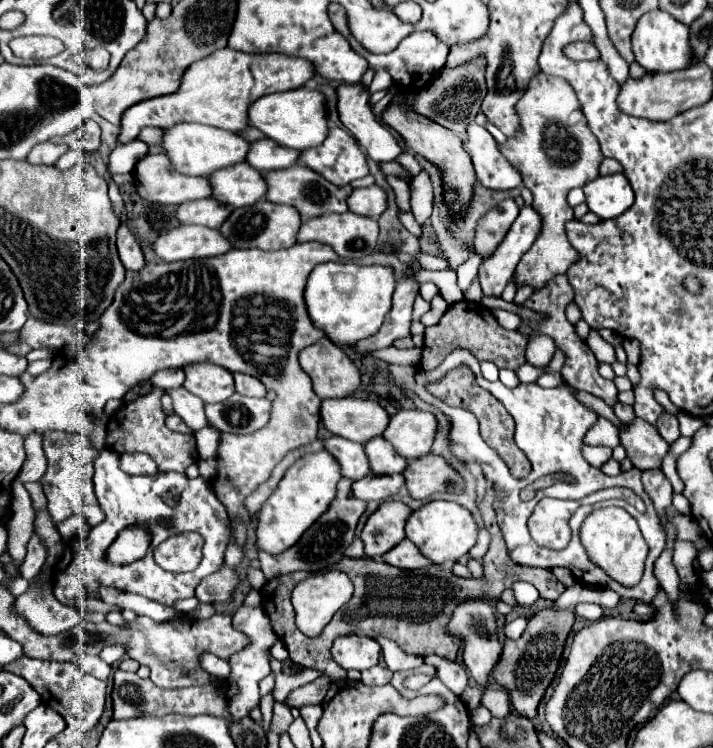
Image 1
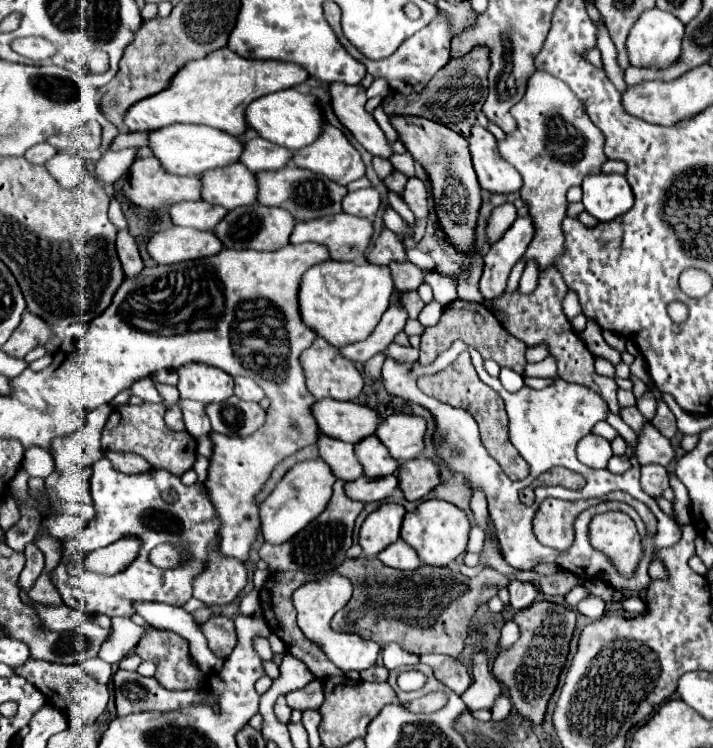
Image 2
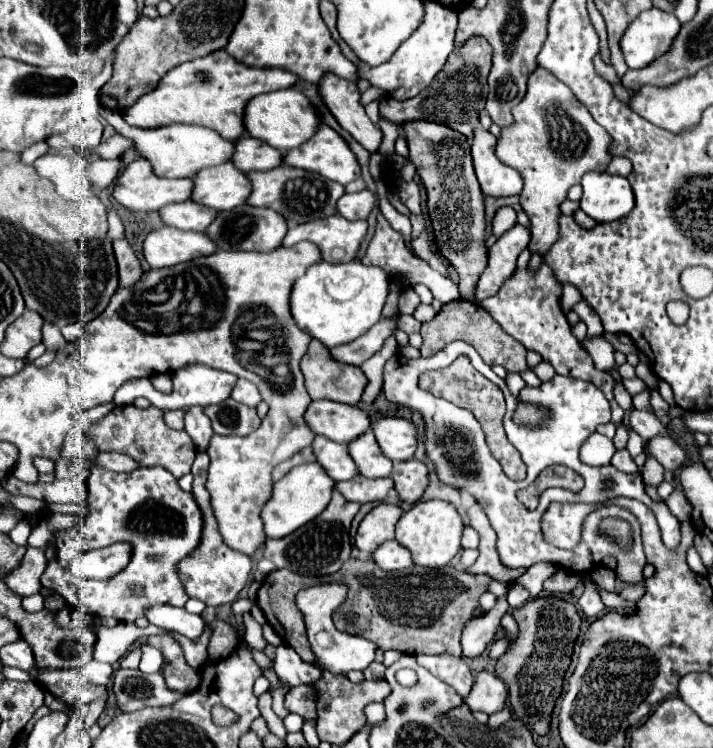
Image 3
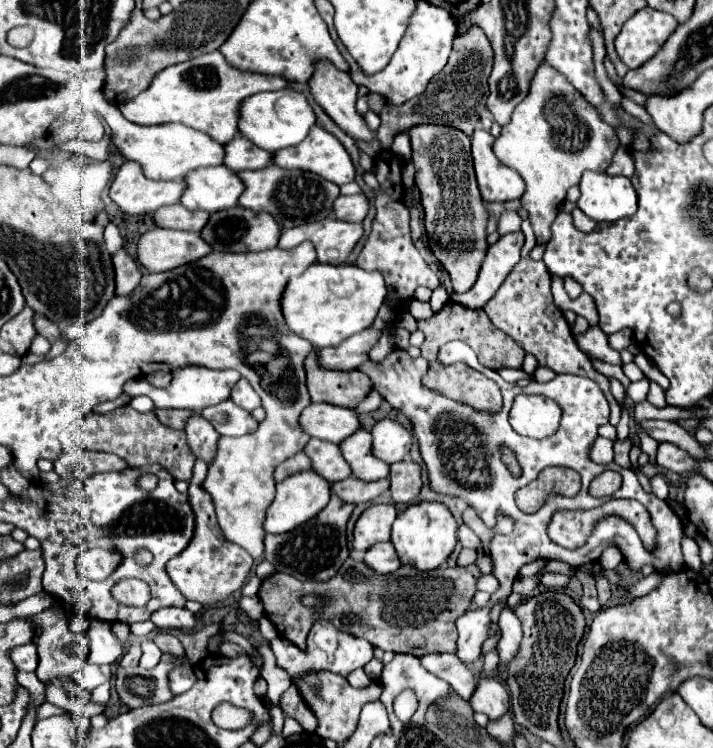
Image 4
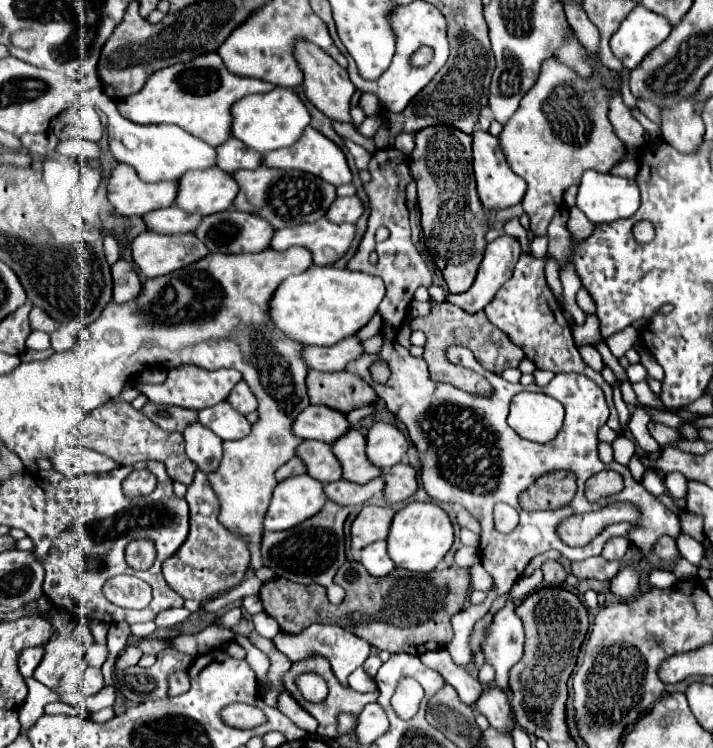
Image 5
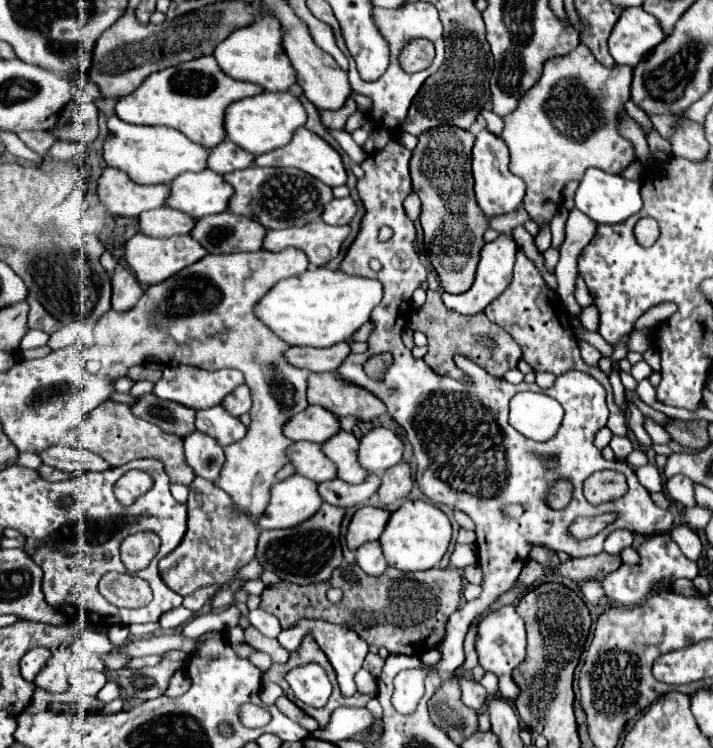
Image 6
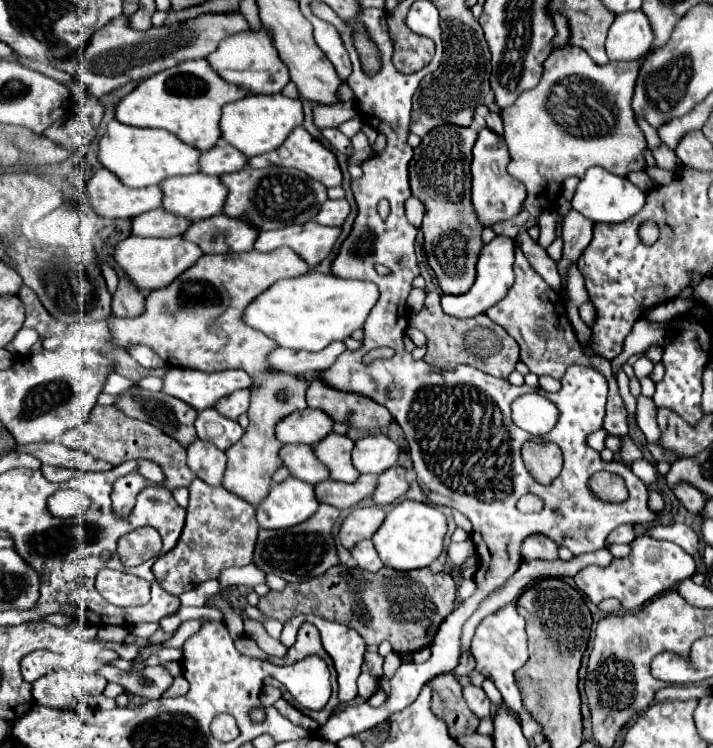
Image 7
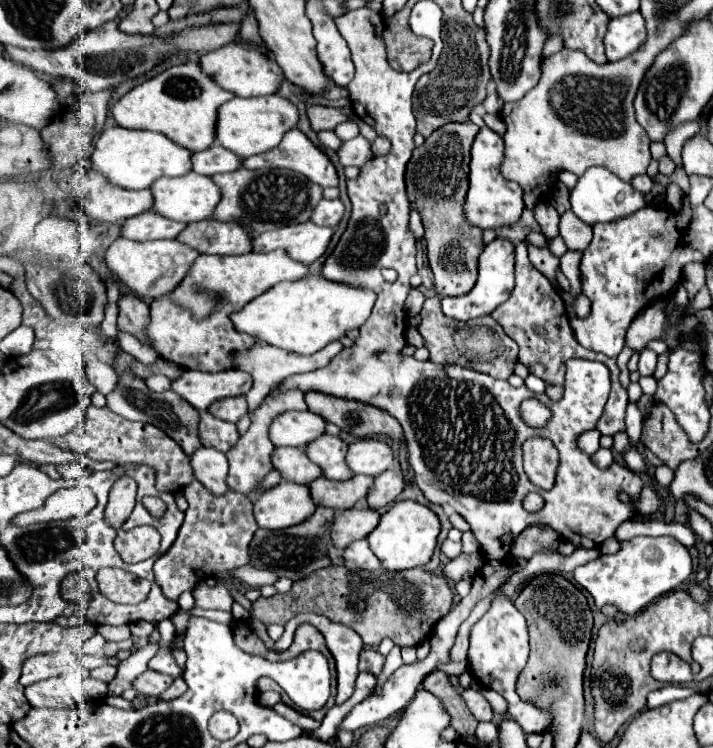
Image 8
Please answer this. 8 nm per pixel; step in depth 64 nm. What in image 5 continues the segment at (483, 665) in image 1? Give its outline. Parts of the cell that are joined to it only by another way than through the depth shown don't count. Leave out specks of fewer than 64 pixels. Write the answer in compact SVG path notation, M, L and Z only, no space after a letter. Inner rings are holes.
M488 686L482 690L480 698L474 702L474 708L484 714L496 730L512 730L516 728L516 720L512 716L512 706L508 700L508 692L498 686Z

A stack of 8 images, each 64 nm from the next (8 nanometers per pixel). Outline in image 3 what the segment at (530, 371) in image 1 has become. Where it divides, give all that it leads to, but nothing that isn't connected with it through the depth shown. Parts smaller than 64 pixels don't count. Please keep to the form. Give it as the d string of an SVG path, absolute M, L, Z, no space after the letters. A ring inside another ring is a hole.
M540 362L538 366L534 366L532 368L532 372L542 380L542 382L548 382L548 380L552 380L554 378L554 368L552 368L552 364L550 362Z

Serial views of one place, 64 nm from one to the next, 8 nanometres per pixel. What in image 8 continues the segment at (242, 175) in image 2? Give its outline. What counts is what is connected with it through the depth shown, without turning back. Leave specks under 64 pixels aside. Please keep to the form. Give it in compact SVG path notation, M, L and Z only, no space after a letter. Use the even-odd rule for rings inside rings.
M196 172L176 178L160 177L152 184L152 192L156 192L156 212L186 224L210 218L220 202L220 188L208 176Z

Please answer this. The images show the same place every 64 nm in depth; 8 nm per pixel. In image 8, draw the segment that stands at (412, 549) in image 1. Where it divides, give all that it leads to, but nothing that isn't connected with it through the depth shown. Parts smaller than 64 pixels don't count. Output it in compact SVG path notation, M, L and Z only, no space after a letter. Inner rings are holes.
M356 540L344 550L344 558L352 560L362 570L376 570L380 568L380 560L368 546L368 540Z

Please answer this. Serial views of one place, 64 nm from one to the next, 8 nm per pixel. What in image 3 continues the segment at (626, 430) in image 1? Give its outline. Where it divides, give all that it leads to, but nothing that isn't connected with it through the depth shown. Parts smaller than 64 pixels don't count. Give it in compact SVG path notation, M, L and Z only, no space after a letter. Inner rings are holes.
M654 436L654 438L650 438L646 442L646 446L644 446L644 452L648 456L654 456L670 472L682 468L682 464L686 462L684 450L670 436Z

